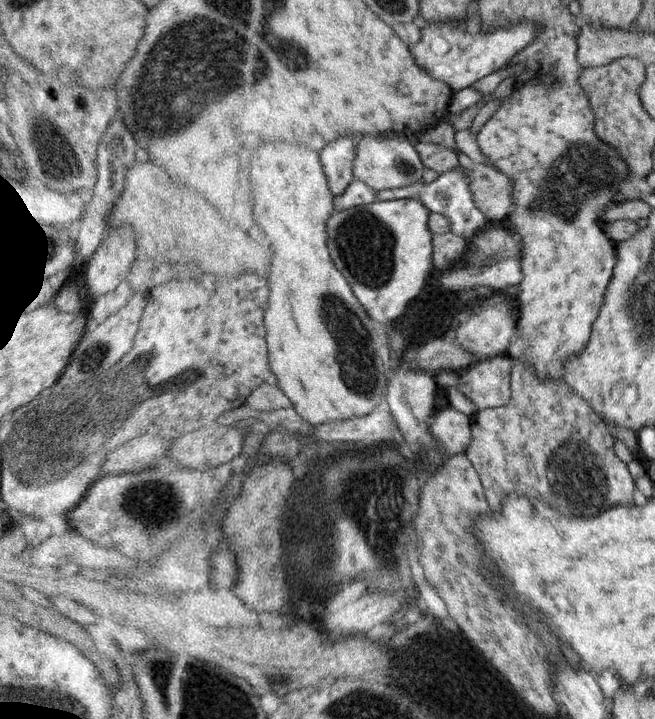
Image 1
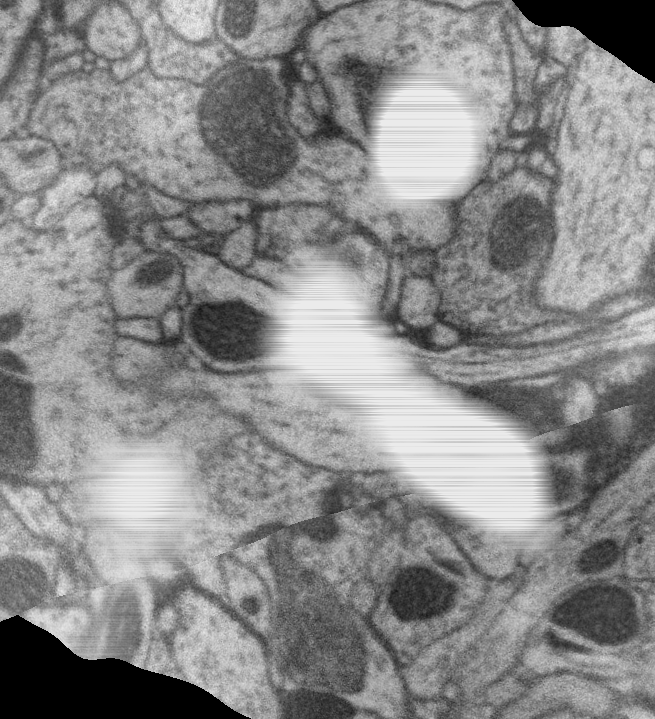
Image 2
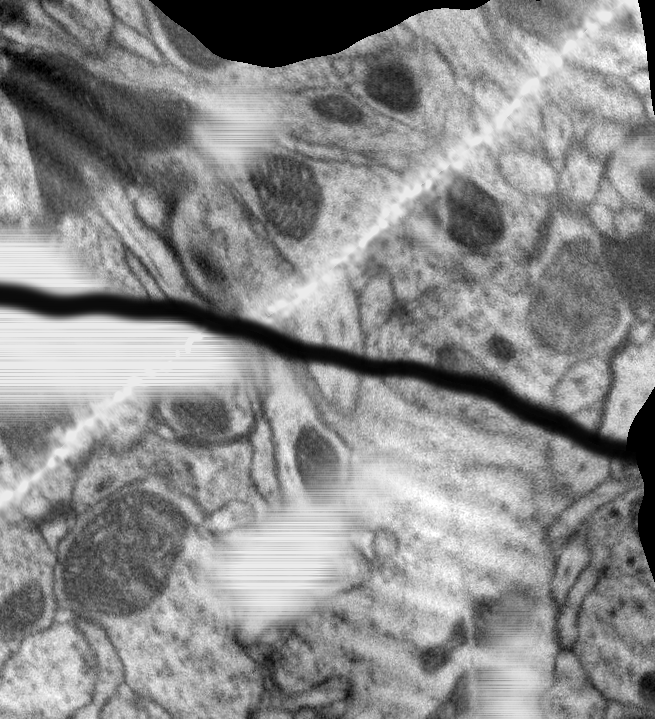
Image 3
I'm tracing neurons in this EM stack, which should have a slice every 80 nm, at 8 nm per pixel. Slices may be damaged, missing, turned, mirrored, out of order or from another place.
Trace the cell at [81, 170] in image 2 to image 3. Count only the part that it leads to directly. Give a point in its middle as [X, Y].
[334, 689]

